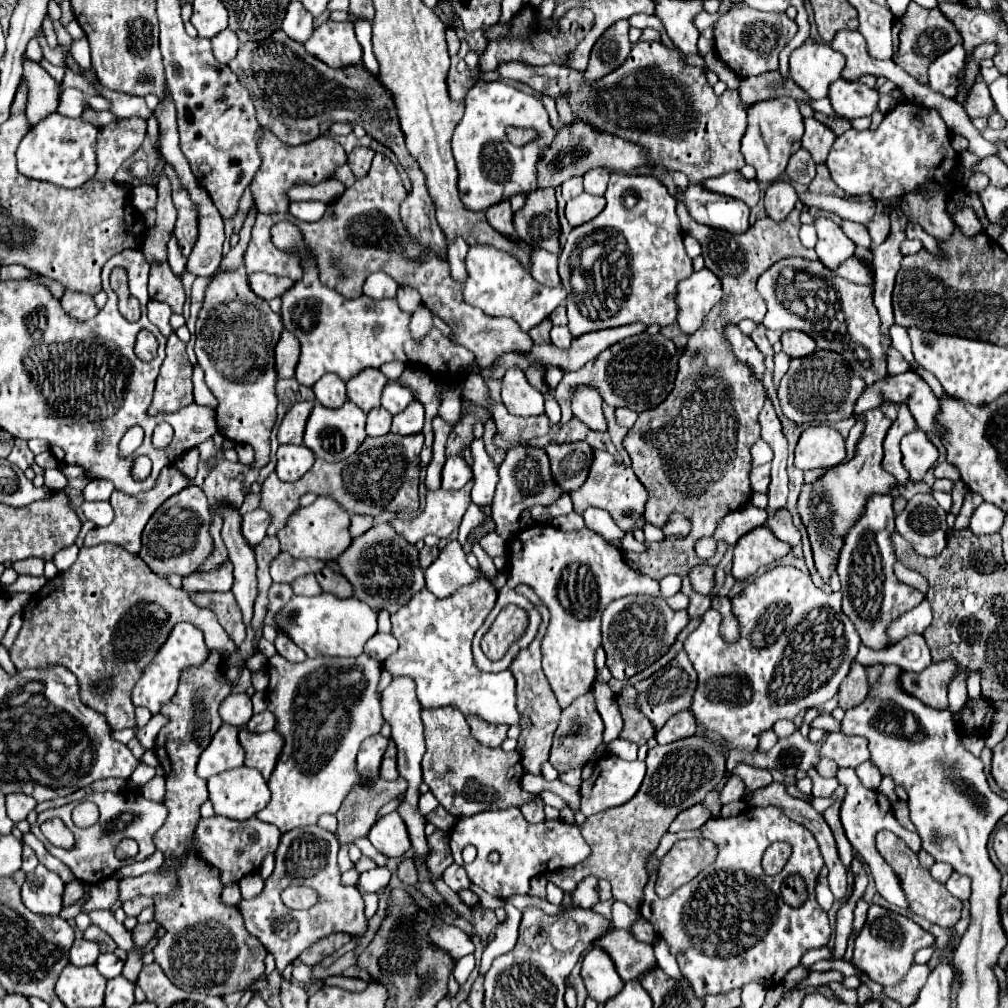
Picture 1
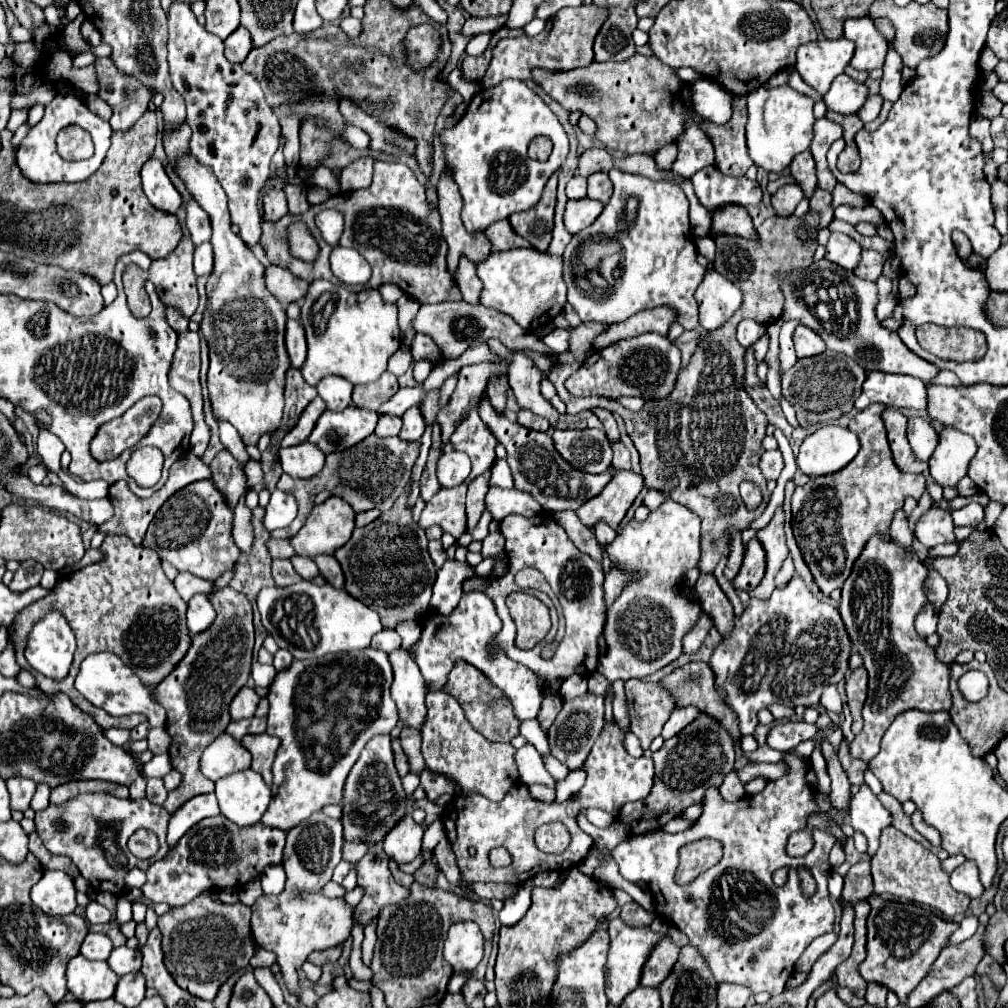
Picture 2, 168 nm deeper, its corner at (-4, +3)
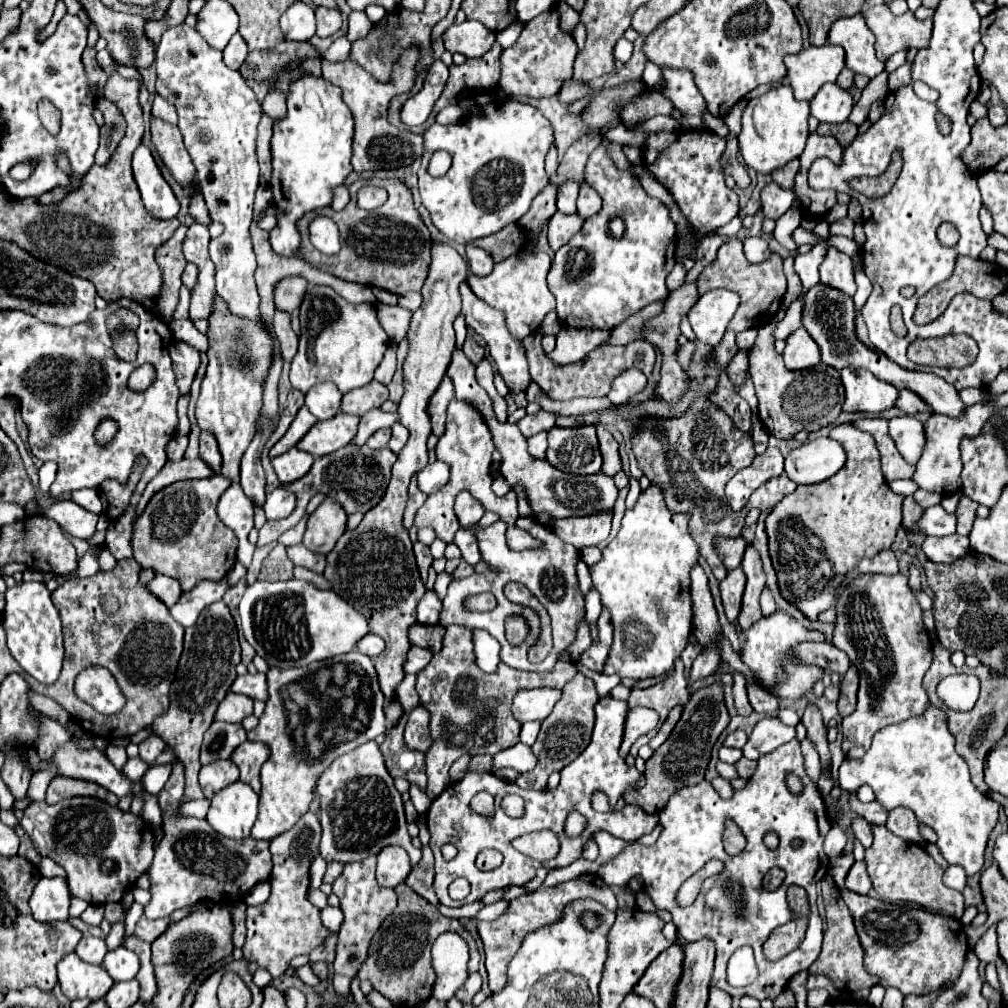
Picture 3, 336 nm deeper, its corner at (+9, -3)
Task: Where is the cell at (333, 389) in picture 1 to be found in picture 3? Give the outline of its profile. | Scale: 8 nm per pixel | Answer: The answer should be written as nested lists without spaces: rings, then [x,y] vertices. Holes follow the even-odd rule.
[[[323,382],[313,386],[307,394],[305,394],[305,406],[313,412],[313,416],[317,416],[319,420],[329,420],[333,418],[341,408],[341,392],[337,390],[337,386],[333,382]]]

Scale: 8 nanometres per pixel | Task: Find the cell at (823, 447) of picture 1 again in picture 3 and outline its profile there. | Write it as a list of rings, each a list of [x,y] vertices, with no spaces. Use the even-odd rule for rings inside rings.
[[[815,438],[793,448],[785,458],[785,474],[795,484],[817,484],[837,474],[845,464],[845,450],[837,440]]]

